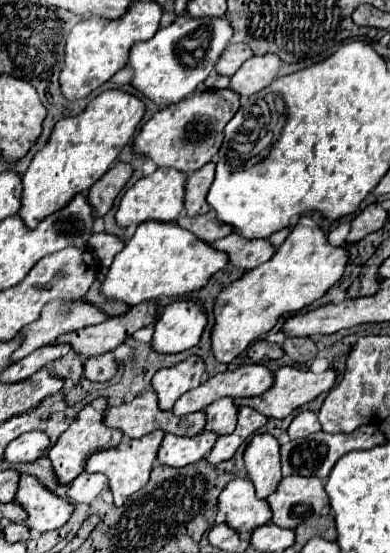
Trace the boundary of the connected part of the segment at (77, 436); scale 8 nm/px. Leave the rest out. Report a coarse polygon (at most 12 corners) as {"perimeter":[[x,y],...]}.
{"perimeter":[[106,398],[88,402],[48,452],[58,484],[70,484],[122,434],[104,424]]}

